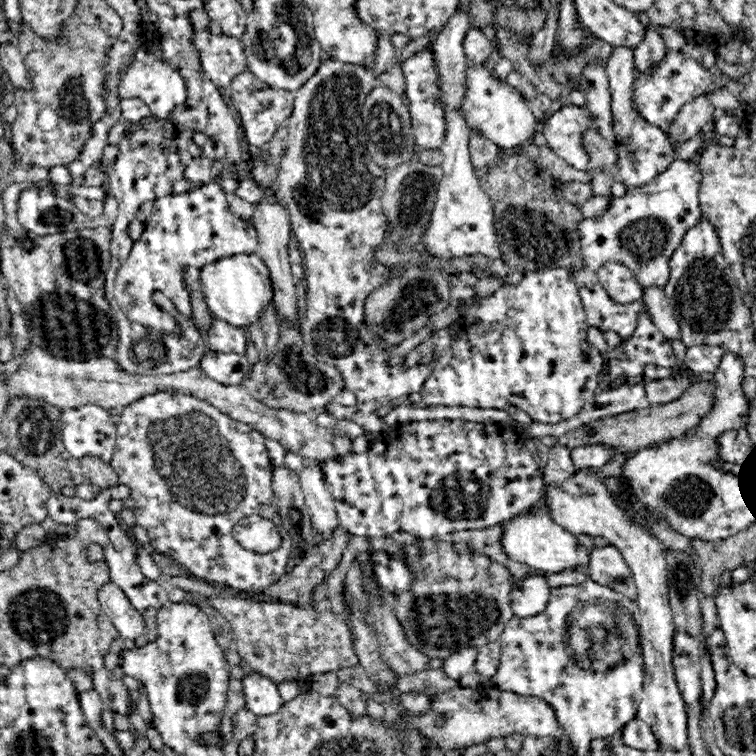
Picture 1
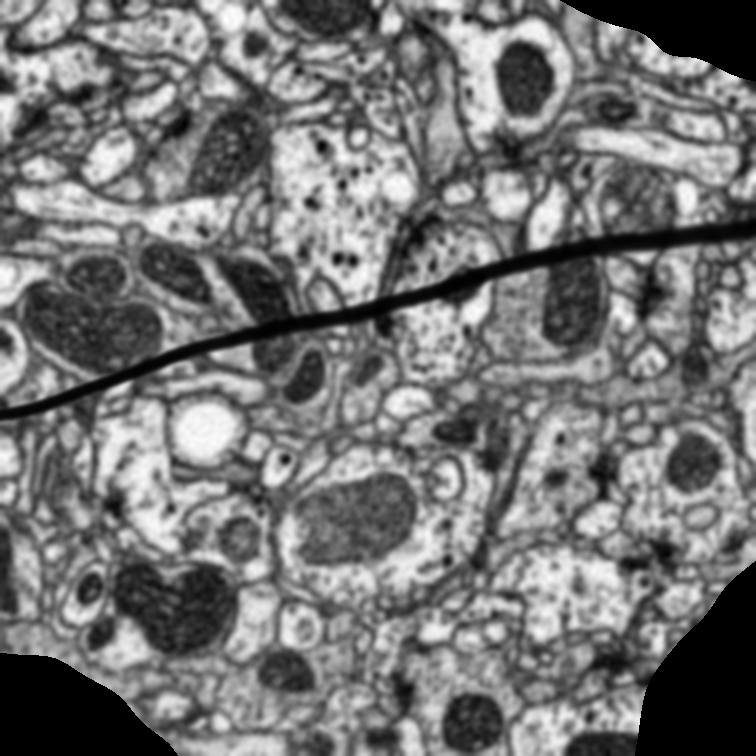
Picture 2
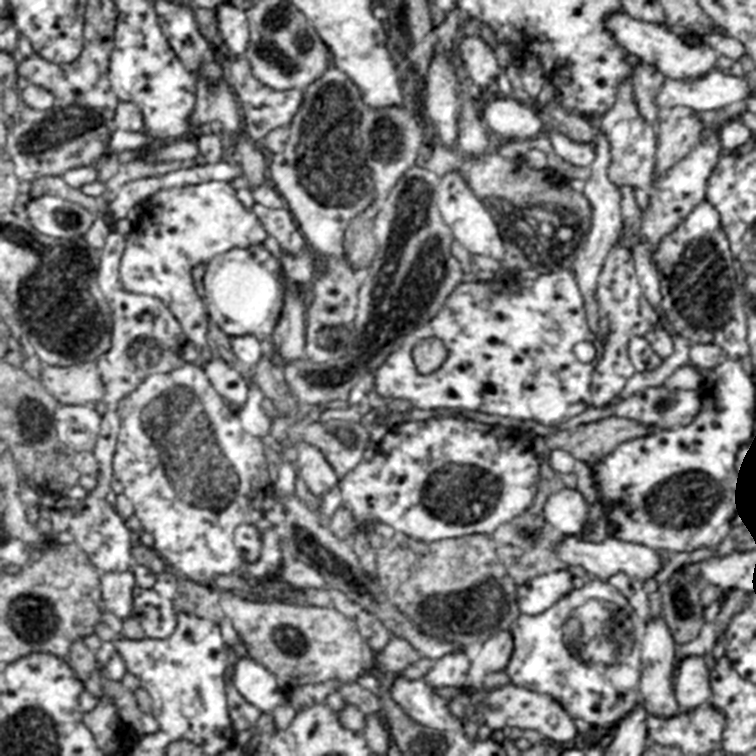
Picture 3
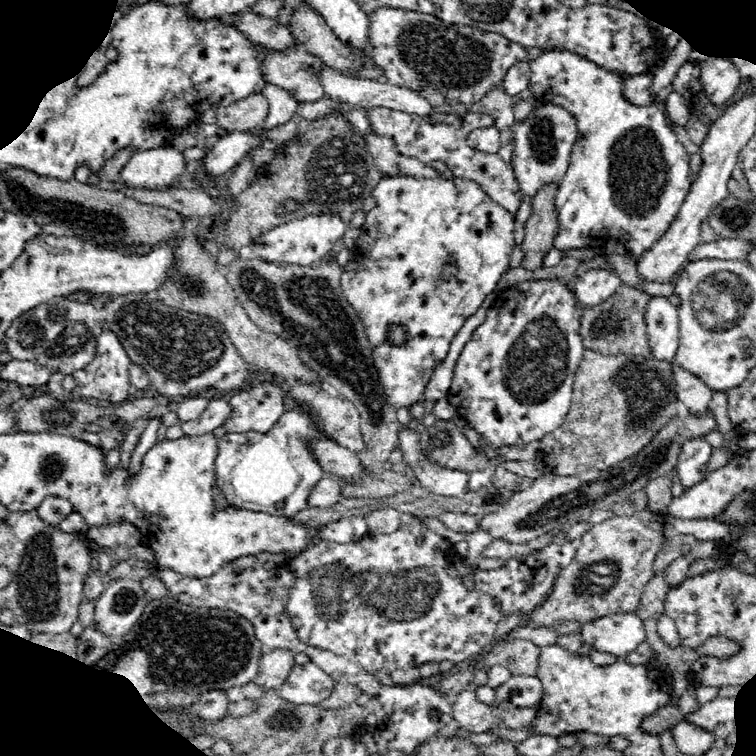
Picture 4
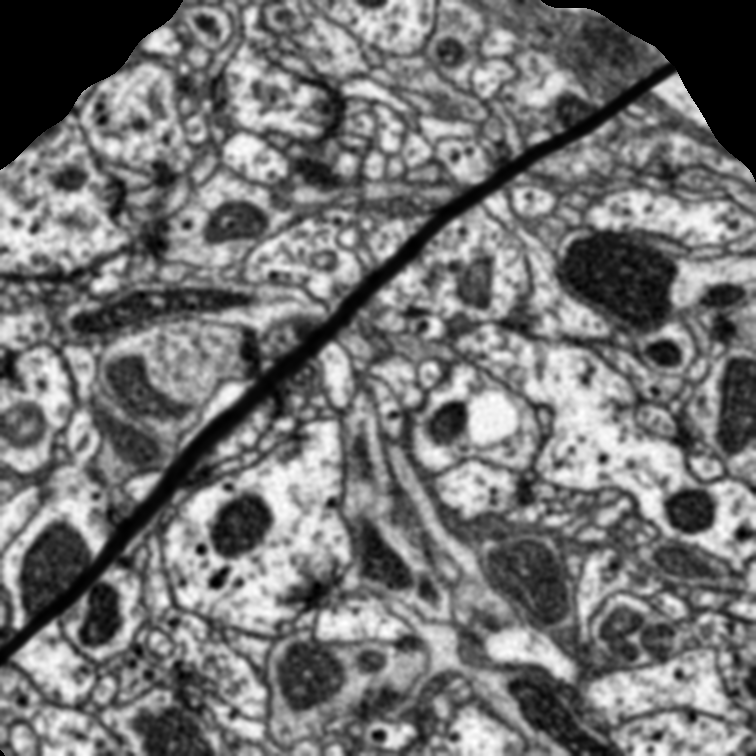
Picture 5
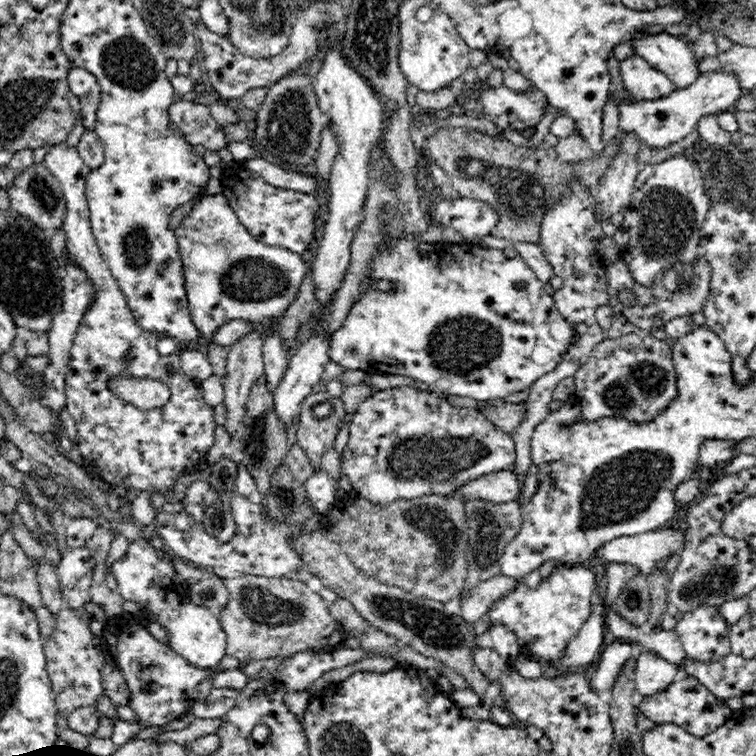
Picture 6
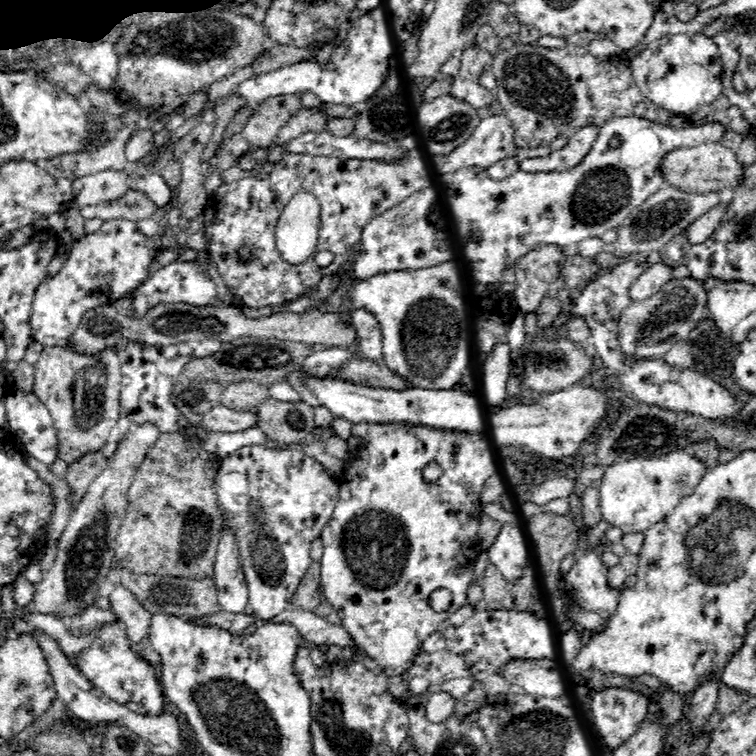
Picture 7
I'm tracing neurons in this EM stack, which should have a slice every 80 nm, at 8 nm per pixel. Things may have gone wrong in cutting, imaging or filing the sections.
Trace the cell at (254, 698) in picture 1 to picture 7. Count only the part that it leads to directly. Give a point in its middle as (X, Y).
(104, 265)

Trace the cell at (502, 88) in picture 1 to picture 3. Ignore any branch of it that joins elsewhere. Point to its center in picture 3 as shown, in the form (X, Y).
(507, 117)

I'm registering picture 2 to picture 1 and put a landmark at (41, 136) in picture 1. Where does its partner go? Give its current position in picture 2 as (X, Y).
(6, 587)

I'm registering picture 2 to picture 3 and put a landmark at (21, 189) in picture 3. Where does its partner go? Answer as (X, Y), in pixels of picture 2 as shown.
(52, 621)

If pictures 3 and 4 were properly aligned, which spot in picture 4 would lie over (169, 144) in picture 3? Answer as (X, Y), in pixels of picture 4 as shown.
(96, 480)

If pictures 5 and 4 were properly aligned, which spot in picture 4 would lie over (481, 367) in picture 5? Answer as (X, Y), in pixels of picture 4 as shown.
(289, 515)

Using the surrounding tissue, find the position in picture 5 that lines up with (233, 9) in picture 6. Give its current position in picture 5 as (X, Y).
(652, 621)

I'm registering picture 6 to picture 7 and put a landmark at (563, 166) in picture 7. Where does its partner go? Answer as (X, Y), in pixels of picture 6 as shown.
(96, 96)

